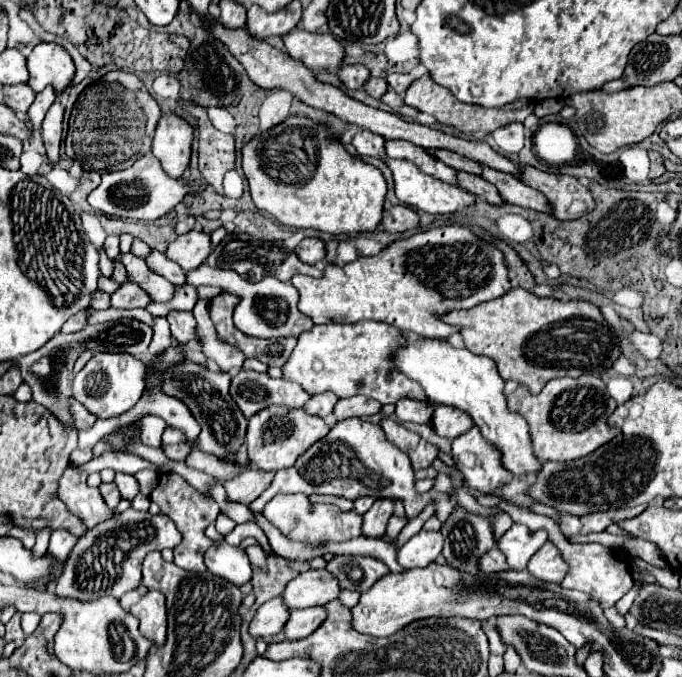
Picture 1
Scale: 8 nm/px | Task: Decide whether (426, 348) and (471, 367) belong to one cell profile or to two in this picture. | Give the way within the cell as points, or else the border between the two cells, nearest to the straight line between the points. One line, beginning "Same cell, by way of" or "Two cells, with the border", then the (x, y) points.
Same cell, by way of (468, 369)

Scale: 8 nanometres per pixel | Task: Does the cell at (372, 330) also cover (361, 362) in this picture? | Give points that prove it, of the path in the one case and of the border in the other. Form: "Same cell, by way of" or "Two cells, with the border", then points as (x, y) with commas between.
Same cell, by way of (367, 363)

